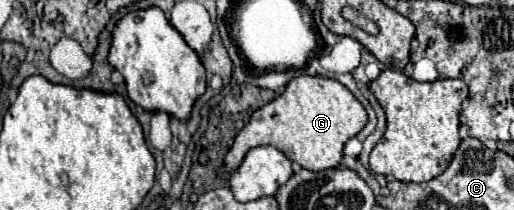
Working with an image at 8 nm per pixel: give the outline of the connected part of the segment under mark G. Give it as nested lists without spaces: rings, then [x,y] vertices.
[[[299,75],[289,81],[285,91],[277,99],[251,115],[249,125],[245,125],[235,137],[235,143],[225,157],[225,167],[221,169],[221,175],[237,169],[245,155],[261,145],[277,147],[295,165],[309,171],[337,169],[343,159],[345,143],[355,137],[367,125],[367,121],[369,119],[365,107],[345,85],[327,77]]]

